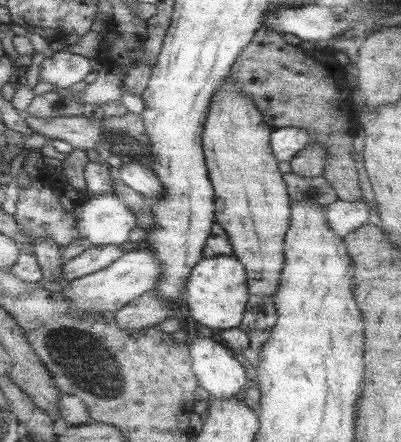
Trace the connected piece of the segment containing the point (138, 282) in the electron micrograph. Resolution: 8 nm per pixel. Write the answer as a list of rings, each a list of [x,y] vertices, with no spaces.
[[[141,247],[139,251],[123,253],[123,257],[119,257],[115,263],[107,265],[105,269],[101,269],[97,273],[89,273],[85,277],[71,281],[71,287],[63,289],[63,299],[71,301],[71,305],[77,311],[97,309],[97,311],[113,311],[115,313],[123,305],[141,297],[143,293],[155,291],[159,277],[161,277],[159,257],[155,257],[155,253],[151,253],[151,249]]]

